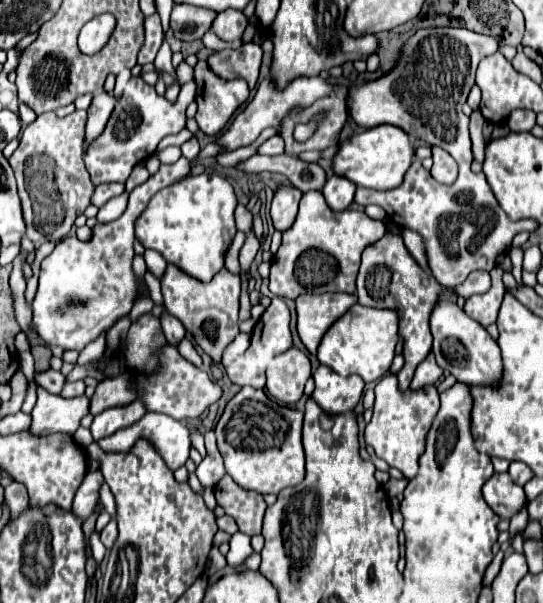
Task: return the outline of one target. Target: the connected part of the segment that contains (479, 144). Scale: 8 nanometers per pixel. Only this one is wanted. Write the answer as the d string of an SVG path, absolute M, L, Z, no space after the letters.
M479 109L474 110L470 115L469 131L472 141L472 153L474 159L480 163L483 163L485 159L485 140L483 136L483 125L485 121Z

